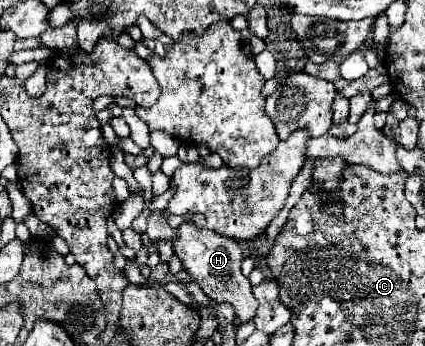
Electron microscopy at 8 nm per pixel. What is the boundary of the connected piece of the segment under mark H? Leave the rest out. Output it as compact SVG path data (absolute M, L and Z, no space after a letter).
M181 225L179 237L173 241L173 249L177 257L183 261L183 267L193 277L193 281L205 291L205 295L217 303L229 303L235 309L235 325L241 327L243 323L255 317L257 299L251 293L249 279L241 273L243 249L239 241L223 237L209 229L197 229L195 225Z

